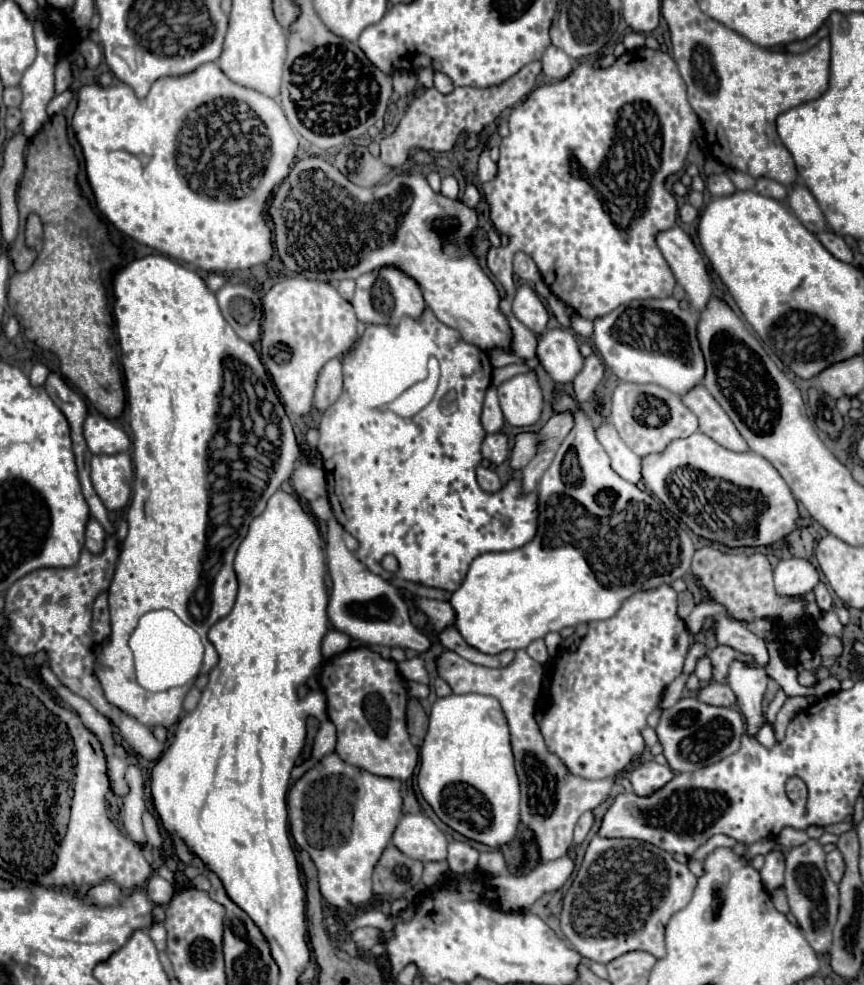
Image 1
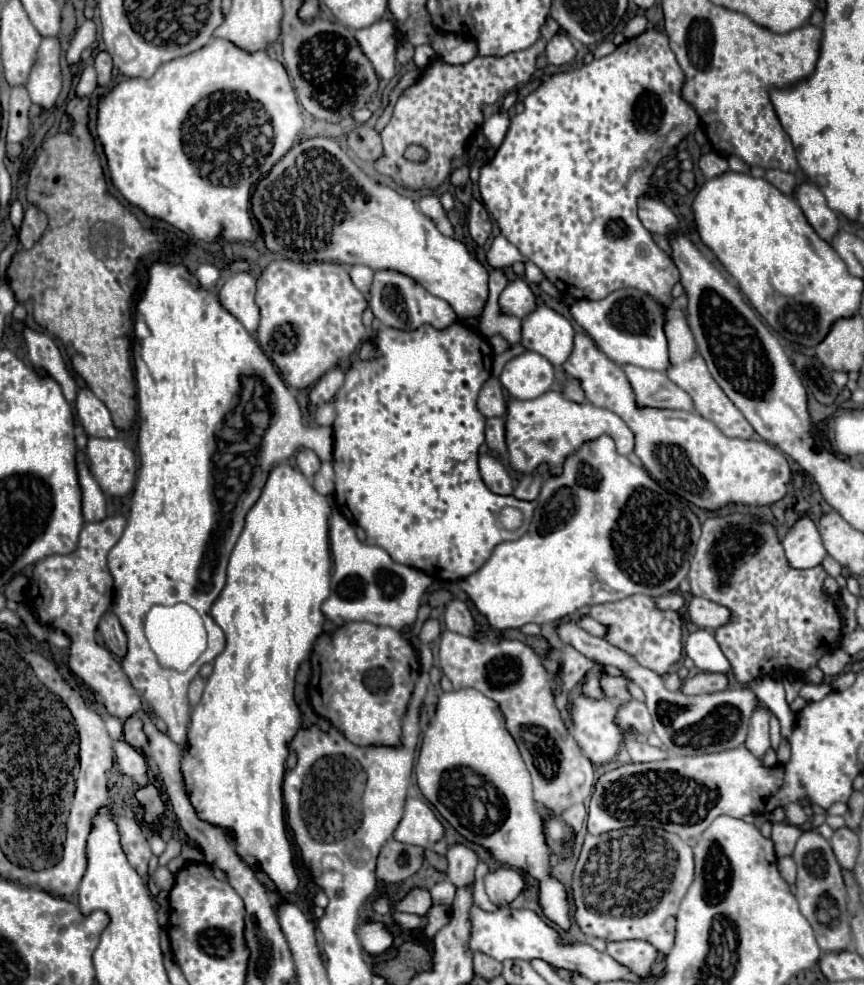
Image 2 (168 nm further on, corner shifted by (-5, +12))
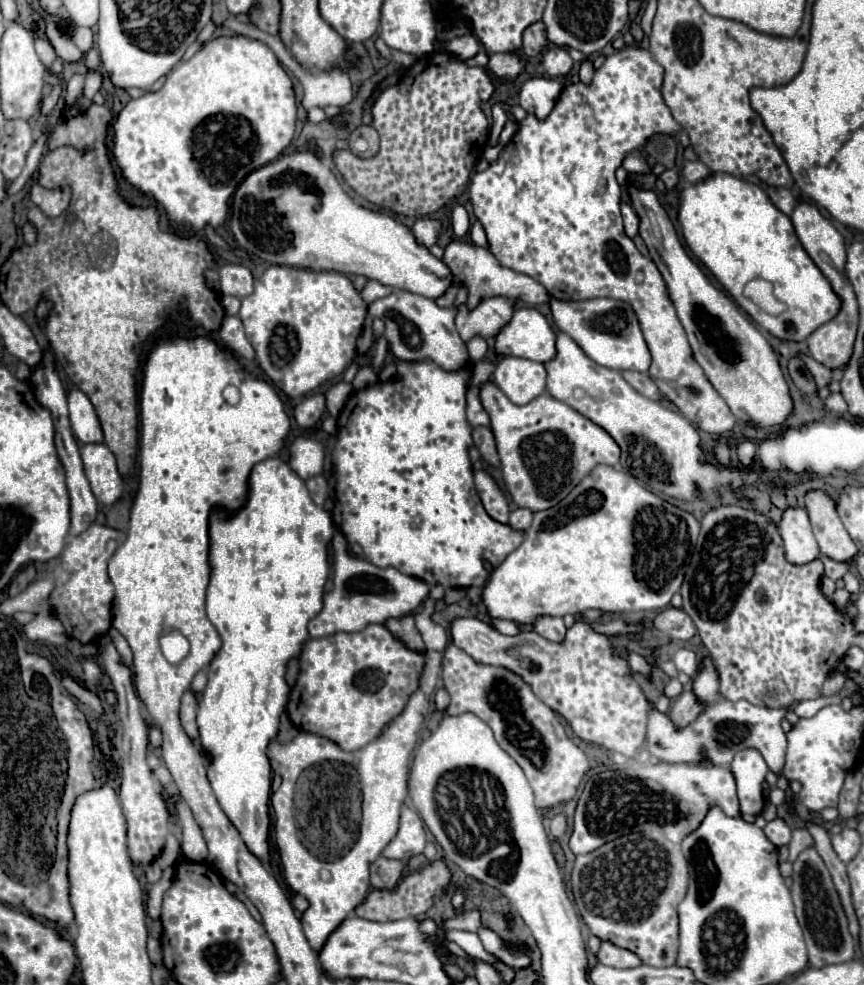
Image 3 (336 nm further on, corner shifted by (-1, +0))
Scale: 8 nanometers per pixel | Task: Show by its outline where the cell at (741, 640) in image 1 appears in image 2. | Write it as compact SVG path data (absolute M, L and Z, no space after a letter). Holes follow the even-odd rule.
M694 597L690 601L688 615L692 623L702 629L718 629L724 623L728 623L728 619L732 619L732 611L728 611L728 607L700 597Z

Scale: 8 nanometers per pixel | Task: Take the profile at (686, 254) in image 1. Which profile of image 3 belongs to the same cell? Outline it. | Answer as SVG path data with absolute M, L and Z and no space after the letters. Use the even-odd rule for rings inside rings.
M622 201L620 211L622 211L622 221L624 221L624 233L628 237L636 237L638 235L638 223L640 223L638 215L634 213L634 209L630 207L628 201Z

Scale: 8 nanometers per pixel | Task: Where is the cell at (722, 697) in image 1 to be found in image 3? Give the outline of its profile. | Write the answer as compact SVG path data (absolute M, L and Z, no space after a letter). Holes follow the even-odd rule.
M684 691L680 697L676 697L670 705L668 717L672 719L672 723L676 723L676 727L686 727L688 723L692 723L692 719L696 719L696 715L702 713L702 705L696 701L692 691Z

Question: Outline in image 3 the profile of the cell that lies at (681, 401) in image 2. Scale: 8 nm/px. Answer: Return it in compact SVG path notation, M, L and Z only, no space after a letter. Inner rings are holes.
M624 371L622 373L622 377L638 391L638 393L642 393L644 397L648 397L648 399L654 399L654 401L658 401L660 399L660 391L658 391L658 387L654 385L654 381L646 375L646 373L638 373L638 371Z

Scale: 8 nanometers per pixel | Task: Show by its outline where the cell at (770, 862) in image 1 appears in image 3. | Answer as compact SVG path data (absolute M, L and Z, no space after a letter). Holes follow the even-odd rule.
M780 817L768 821L766 827L764 827L764 833L766 833L766 837L768 837L776 847L788 845L788 843L790 843L790 835L792 835L790 827L788 827L786 821L780 819Z

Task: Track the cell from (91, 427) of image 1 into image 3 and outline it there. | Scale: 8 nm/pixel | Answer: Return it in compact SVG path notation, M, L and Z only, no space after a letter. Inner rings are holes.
M80 389L70 391L68 407L70 407L70 423L72 423L72 431L78 439L78 447L88 445L81 443L102 443L104 435L102 435L102 427L96 417L96 411L94 411L90 399Z

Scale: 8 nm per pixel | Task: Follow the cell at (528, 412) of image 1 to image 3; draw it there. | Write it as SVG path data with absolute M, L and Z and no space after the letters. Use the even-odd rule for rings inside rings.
M504 357L498 363L492 379L516 405L530 403L546 391L546 369L542 363L530 359Z

